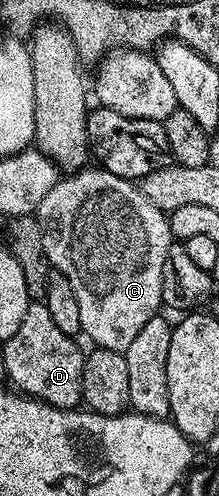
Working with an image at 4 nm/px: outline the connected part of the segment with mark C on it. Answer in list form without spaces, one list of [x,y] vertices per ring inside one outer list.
[[[85,167],[57,181],[55,187],[50,191],[50,195],[46,195],[46,199],[42,199],[34,216],[40,223],[42,247],[46,259],[50,263],[54,263],[55,268],[64,273],[66,279],[70,279],[70,287],[74,287],[74,295],[78,299],[78,312],[82,319],[81,334],[85,338],[88,336],[93,341],[91,343],[93,346],[102,349],[121,351],[128,349],[130,342],[138,335],[138,331],[142,331],[142,327],[146,327],[146,323],[150,323],[150,319],[157,316],[162,309],[162,263],[166,263],[166,251],[170,251],[170,247],[174,243],[169,218],[161,209],[154,207],[154,203],[150,203],[150,199],[146,199],[146,195],[142,195],[140,188],[129,178],[119,177],[99,167]]]

